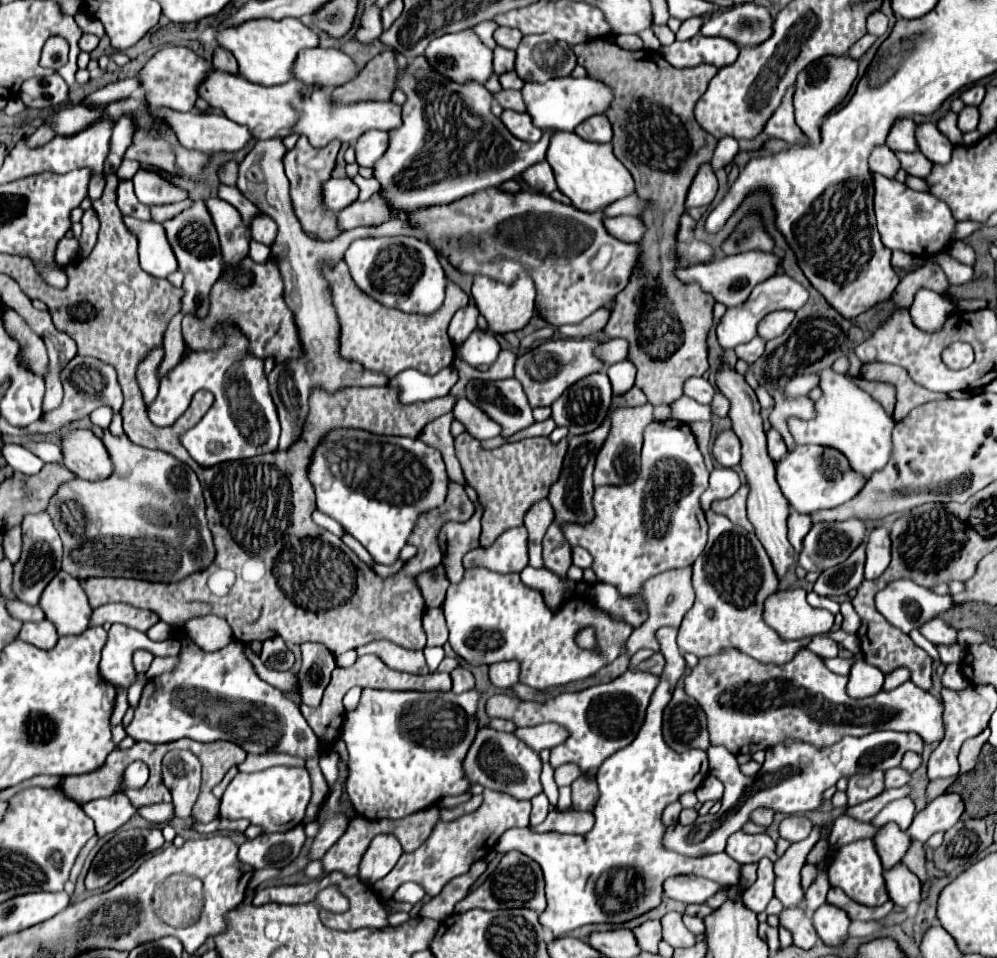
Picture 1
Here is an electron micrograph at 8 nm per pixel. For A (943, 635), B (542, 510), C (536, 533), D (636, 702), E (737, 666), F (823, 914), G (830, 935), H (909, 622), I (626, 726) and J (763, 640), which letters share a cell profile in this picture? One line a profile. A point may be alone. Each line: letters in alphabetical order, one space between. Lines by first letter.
A
B C
D I
E
F G
H
J

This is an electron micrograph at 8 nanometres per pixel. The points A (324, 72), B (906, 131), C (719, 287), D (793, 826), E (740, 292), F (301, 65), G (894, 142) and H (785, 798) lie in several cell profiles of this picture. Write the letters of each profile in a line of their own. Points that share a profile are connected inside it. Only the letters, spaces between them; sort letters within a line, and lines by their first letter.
A F
B G
C E
D
H

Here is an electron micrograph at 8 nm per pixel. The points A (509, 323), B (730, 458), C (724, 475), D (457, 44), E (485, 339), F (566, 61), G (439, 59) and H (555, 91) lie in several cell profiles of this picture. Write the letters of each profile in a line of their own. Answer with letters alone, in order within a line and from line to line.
A
B
C
D G
E
F
H

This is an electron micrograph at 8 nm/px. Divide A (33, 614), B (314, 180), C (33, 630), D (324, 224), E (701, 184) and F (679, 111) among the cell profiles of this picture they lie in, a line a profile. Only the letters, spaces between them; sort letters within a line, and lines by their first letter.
A
B D
C
E
F

